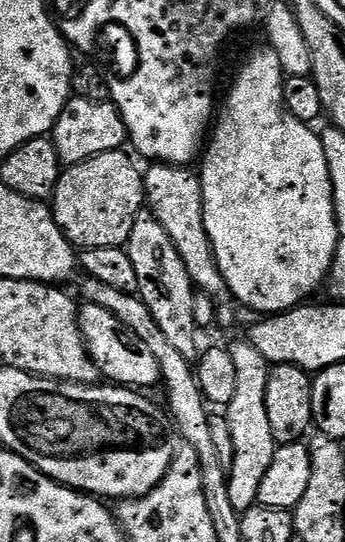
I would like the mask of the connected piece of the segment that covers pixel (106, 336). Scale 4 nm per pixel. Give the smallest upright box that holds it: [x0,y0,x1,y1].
[77,304,160,386]

